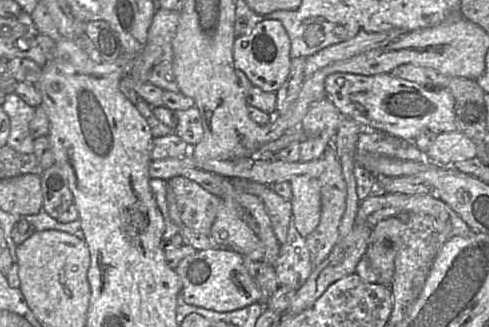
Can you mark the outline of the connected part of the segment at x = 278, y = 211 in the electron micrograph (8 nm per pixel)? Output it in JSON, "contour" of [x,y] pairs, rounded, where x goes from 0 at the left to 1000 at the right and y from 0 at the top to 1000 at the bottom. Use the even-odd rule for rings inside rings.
{"contour":[[[470,547],[495,584],[526,599],[538,618],[550,661],[560,716],[573,746],[583,743],[589,719],[597,633],[591,612],[564,593],[554,569],[503,547]]]}

